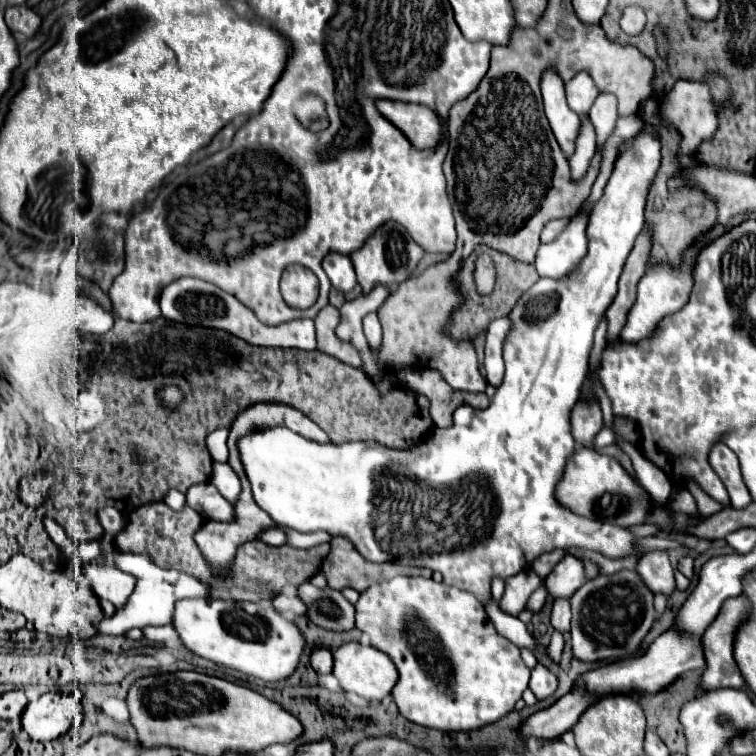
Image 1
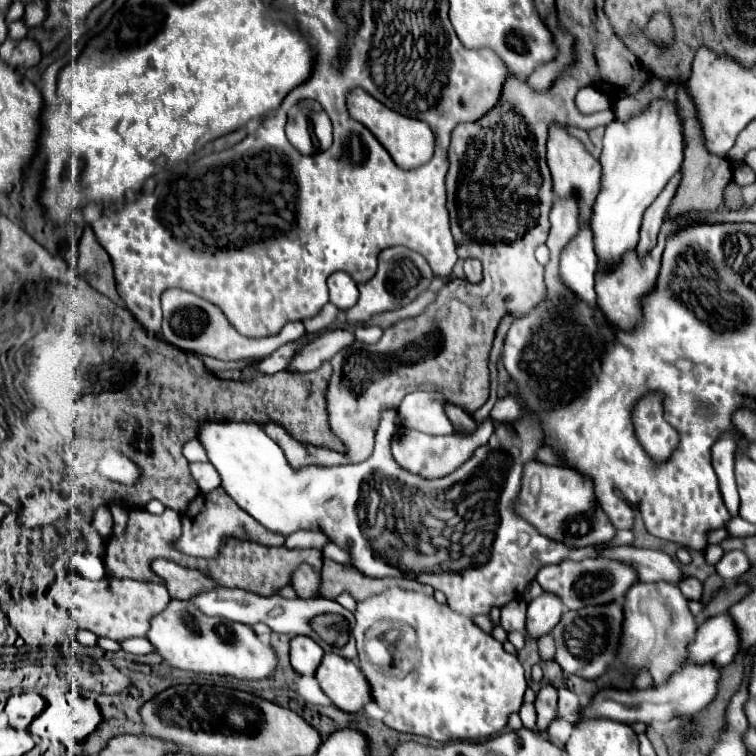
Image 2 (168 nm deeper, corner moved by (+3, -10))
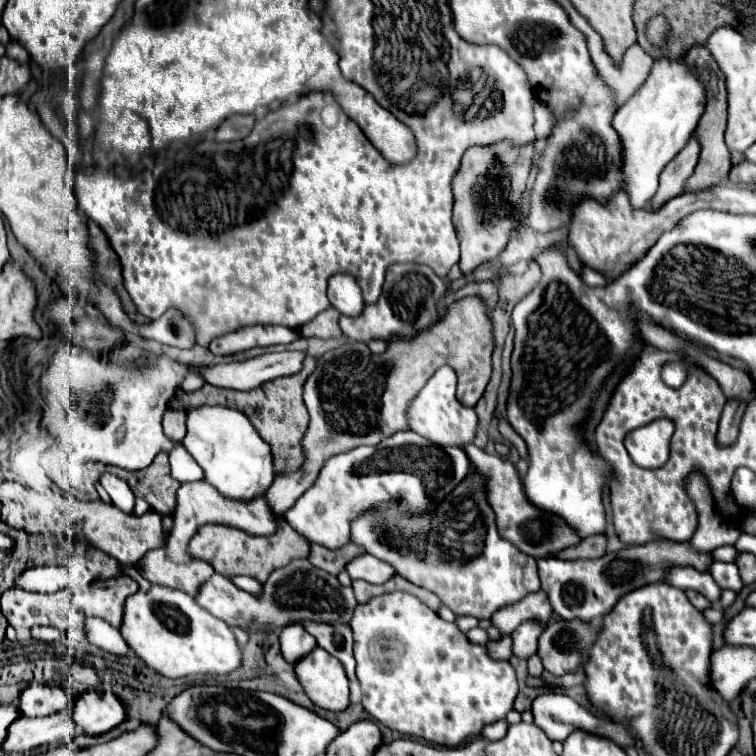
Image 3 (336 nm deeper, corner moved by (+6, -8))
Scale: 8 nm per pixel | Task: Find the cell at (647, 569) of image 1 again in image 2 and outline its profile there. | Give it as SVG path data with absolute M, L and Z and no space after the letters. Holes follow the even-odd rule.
M633 585L623 601L623 643L619 645L619 655L615 655L615 659L633 673L649 669L653 685L663 685L687 663L687 645L693 643L697 627L699 623L691 615L687 599L677 585Z

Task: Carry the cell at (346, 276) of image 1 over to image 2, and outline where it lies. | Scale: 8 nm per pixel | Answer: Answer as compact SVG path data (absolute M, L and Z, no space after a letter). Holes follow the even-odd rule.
M343 271L333 273L327 279L327 287L329 287L329 301L343 311L351 309L359 299L359 291L357 291L355 281L351 279L351 275L347 275Z

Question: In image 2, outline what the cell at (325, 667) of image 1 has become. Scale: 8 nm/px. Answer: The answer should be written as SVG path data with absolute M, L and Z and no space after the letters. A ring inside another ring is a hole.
M297 635L289 643L291 667L301 675L315 675L315 667L323 659L323 649L305 635Z

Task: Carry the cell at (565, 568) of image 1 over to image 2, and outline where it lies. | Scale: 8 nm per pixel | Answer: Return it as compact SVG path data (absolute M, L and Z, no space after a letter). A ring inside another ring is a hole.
M543 593L535 601L531 601L527 607L527 621L525 621L527 635L533 639L547 635L559 623L563 611L565 605L557 595L551 593Z

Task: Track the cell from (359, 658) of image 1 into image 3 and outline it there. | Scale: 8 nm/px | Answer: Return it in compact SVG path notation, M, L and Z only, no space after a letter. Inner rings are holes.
M316 647L310 655L302 657L296 665L298 681L306 695L328 711L344 711L350 703L350 681L344 667L336 657Z

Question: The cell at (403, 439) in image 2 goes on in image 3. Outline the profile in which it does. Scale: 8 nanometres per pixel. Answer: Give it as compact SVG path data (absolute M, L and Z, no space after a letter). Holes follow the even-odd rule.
M398 431L390 437L386 437L384 441L380 441L376 447L356 447L356 449L336 455L328 463L324 463L316 483L294 503L294 507L290 507L284 513L284 521L296 533L306 537L310 543L318 543L328 549L338 549L350 541L350 519L354 519L358 513L362 513L370 507L376 507L380 501L388 501L392 497L400 499L402 511L420 513L426 507L430 507L432 503L442 501L466 477L470 465L472 463L468 461L466 451L460 447L434 445L414 431Z

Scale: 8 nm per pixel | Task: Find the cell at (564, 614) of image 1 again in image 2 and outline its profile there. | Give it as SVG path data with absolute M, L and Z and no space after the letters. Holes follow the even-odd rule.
M543 635L543 637L537 641L537 651L539 651L541 661L553 659L553 655L555 655L555 643L553 643L553 637L551 637L551 635Z

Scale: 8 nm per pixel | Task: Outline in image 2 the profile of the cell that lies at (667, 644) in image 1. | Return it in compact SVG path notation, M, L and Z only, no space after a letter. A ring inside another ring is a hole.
M723 613L707 619L695 635L695 641L689 645L691 663L715 663L717 667L729 665L735 661L741 651L739 629L733 619Z

